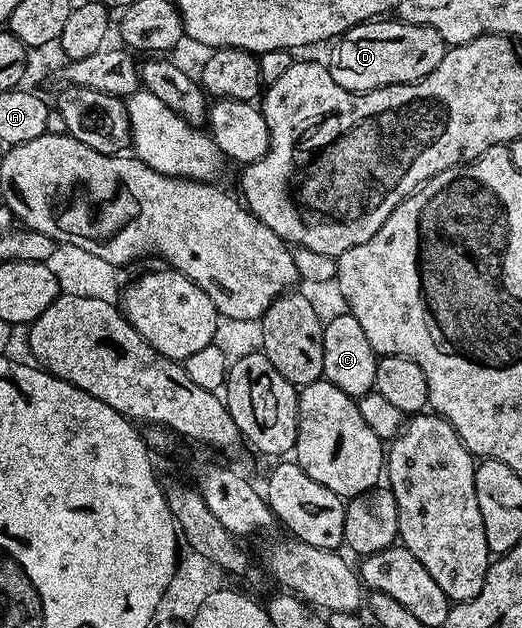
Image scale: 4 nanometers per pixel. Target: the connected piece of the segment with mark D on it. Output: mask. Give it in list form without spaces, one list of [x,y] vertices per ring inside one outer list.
[[[379,20],[363,22],[338,39],[339,47],[331,54],[329,69],[333,80],[337,80],[341,88],[362,92],[376,90],[382,86],[396,86],[402,82],[416,82],[418,78],[433,72],[433,68],[437,68],[437,64],[441,64],[441,60],[447,54],[449,49],[447,43],[441,40],[441,36],[437,36],[437,32],[433,32],[433,28],[399,24],[396,25],[396,30],[383,30],[381,23],[382,21]]]

